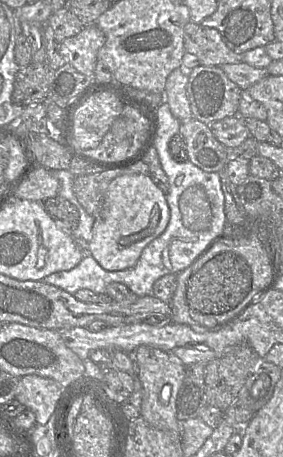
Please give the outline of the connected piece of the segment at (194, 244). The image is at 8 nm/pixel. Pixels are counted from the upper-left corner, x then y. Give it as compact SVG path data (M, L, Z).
M165 101L156 108L156 112L151 116L151 122L150 145L156 148L159 161L169 181L165 196L170 210L170 219L165 230L144 247L132 267L119 271L107 271L91 254L85 253L76 267L68 271L52 273L43 281L73 295L80 289L89 289L97 294L105 293L108 284L120 282L138 297L147 296L151 295L152 286L156 280L167 274L178 274L204 254L205 249L212 242L220 239L226 222L220 173L205 172L189 160L177 162L172 158L169 142L179 132L181 122L173 116Z

